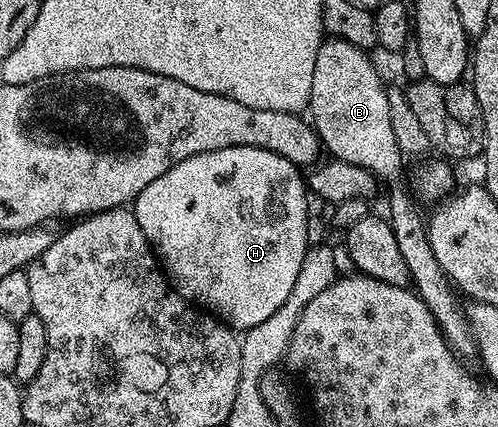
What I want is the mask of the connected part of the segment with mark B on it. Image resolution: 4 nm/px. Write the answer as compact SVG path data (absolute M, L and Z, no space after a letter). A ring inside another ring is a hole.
M338 37L323 40L320 51L316 51L316 68L312 71L309 120L322 140L323 150L331 158L352 163L356 167L364 167L374 174L375 178L382 180L383 177L390 184L388 220L396 235L400 255L404 255L404 263L408 263L412 288L426 304L428 311L432 311L451 349L463 359L477 358L478 348L466 318L463 302L458 302L459 294L450 284L440 263L436 263L436 255L432 255L424 213L422 217L421 211L418 210L419 202L408 192L407 182L405 185L398 178L402 173L404 156L392 133L391 120L388 119L387 86L382 83L377 67L370 62L370 56L367 50L358 49Z

